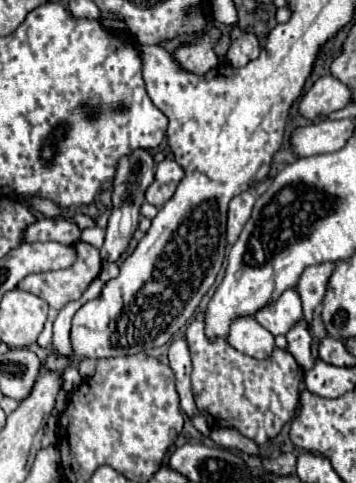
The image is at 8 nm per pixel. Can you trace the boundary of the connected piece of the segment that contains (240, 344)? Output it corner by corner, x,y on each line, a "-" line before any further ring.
238,317
230,325
226,341
244,355
254,359
266,359
274,349
274,335
266,331
254,317

